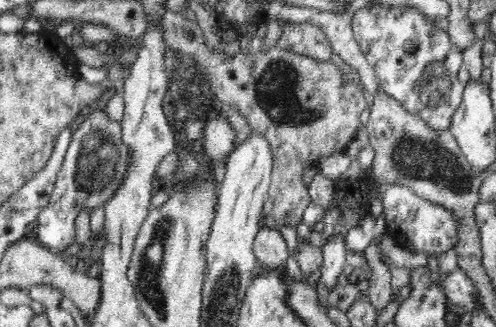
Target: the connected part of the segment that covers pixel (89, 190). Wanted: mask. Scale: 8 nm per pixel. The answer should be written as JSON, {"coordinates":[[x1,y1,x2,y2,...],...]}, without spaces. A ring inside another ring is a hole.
{"coordinates":[[105,103,77,123,59,169,55,189,49,203,43,207,36,219,36,240,45,248,63,255,64,249,75,239,77,215,83,209,91,212,95,207,103,207,121,187,131,163,131,150,121,137,121,121,111,120,107,116]]}

